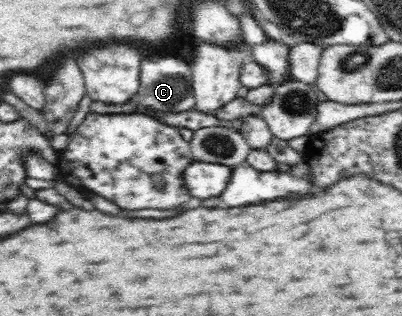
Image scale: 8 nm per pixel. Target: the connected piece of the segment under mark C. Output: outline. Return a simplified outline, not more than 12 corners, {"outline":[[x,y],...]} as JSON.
{"outline":[[139,63],[139,88],[106,113],[192,113],[191,66]]}

